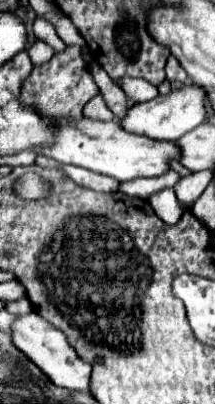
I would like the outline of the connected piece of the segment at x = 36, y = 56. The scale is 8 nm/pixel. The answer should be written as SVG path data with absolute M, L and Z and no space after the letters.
M35 39L33 47L31 47L27 53L29 53L29 57L31 57L31 61L33 61L35 65L41 65L43 61L49 61L49 59L53 57L53 53L55 53L55 51L53 51L45 41Z

